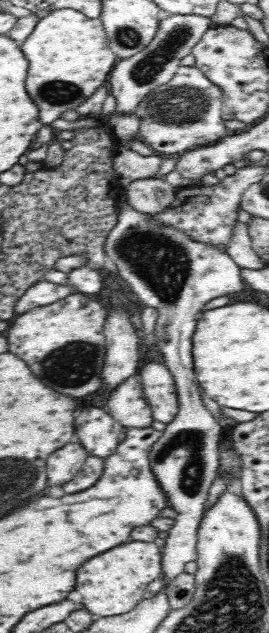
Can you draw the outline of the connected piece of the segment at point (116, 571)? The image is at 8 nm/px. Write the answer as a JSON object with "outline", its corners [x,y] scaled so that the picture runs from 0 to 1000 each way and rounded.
{"outline":[[[487,855],[383,877],[331,883],[283,905],[286,937],[316,946],[309,959],[357,975],[428,973],[487,965],[535,948],[539,929],[602,908],[602,870],[576,856]]]}

